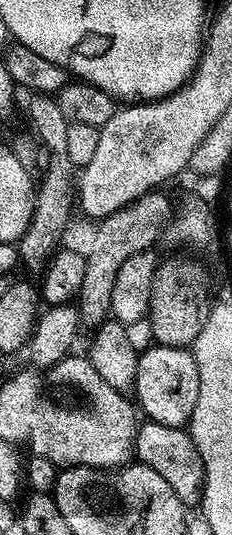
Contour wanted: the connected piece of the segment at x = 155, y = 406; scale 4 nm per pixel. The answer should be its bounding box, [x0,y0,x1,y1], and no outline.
[132,344,200,428]

